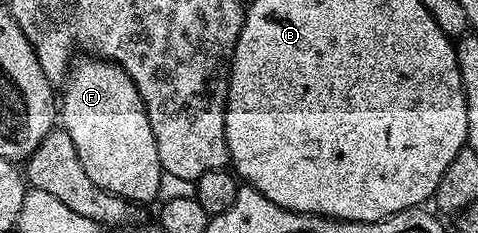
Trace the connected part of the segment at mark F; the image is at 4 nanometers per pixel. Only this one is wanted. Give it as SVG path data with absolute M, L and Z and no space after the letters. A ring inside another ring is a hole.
M98 55L90 56L80 56L72 64L62 86L61 127L73 139L81 167L97 187L127 201L148 203L158 195L165 174L143 100L122 67Z

